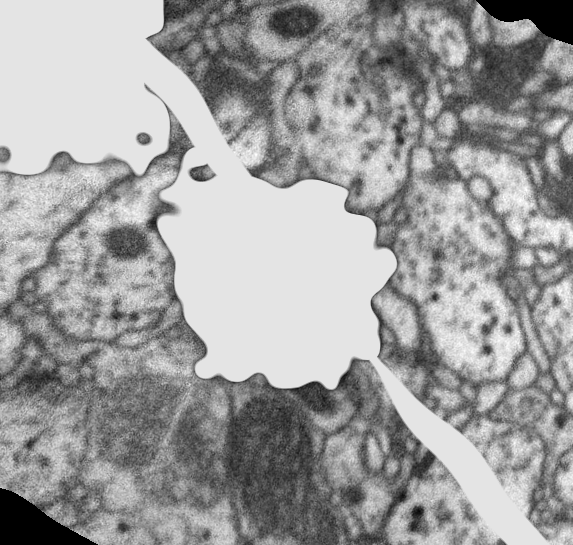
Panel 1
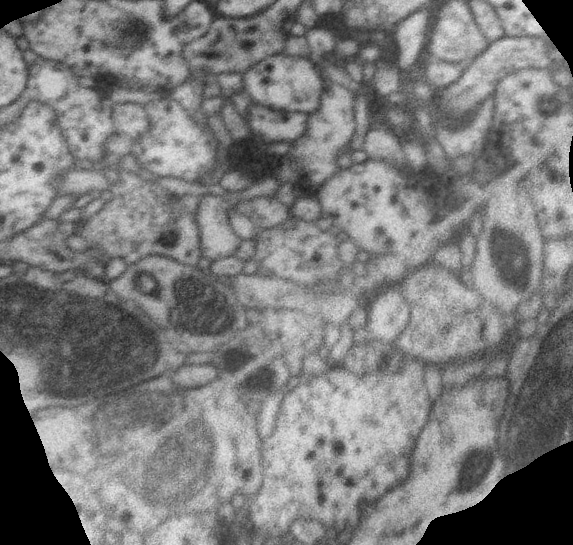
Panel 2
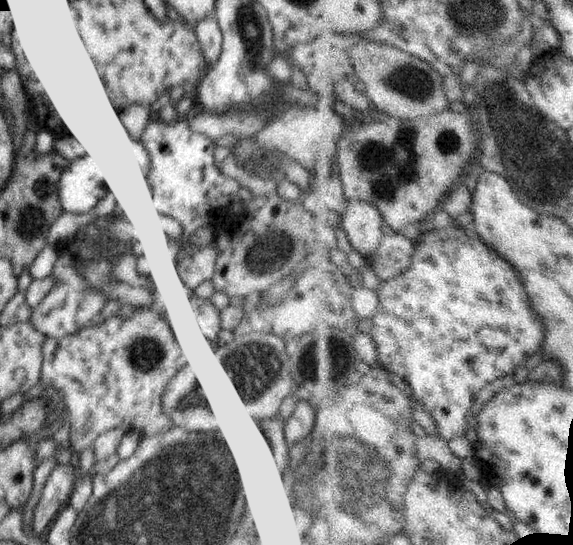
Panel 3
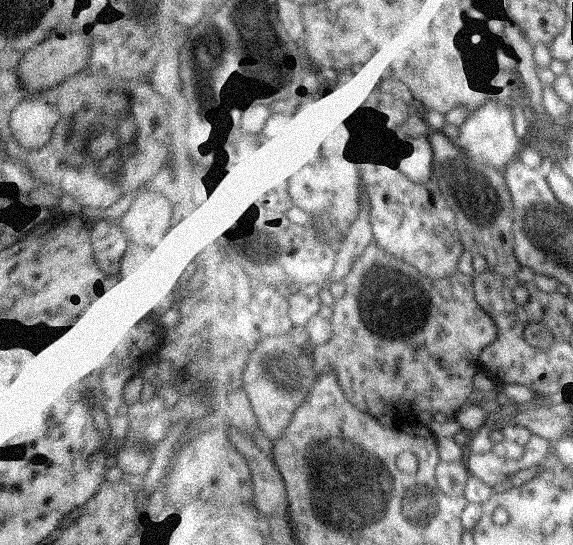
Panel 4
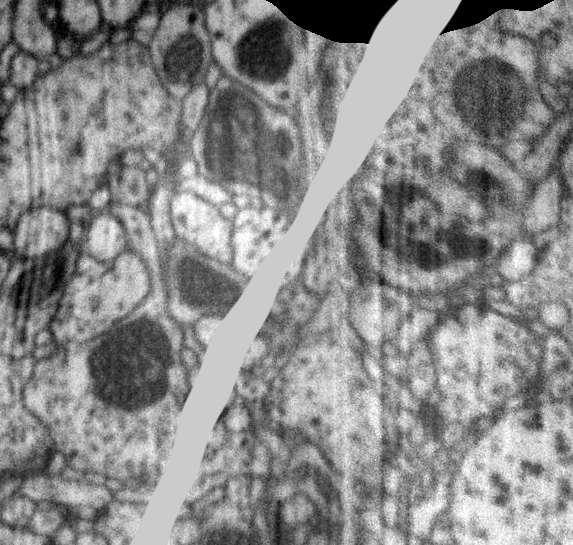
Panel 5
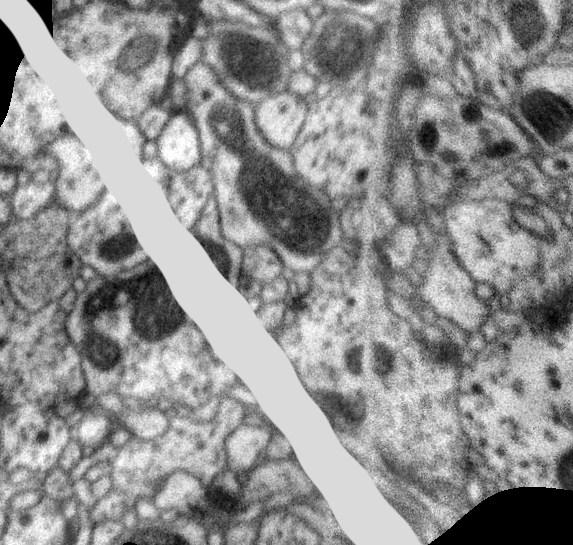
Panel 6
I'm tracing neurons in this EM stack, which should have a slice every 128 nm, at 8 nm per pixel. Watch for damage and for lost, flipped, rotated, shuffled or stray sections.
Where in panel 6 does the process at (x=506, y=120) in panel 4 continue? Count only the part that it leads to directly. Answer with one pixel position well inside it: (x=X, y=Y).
(x=84, y=167)

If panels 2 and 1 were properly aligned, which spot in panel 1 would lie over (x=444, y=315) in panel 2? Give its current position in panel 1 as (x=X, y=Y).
(x=234, y=105)

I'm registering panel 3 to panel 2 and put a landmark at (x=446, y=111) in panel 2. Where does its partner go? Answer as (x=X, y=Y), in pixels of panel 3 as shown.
(x=238, y=43)

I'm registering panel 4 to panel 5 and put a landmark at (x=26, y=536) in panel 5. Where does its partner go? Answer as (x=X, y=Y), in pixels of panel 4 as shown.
(x=508, y=458)

